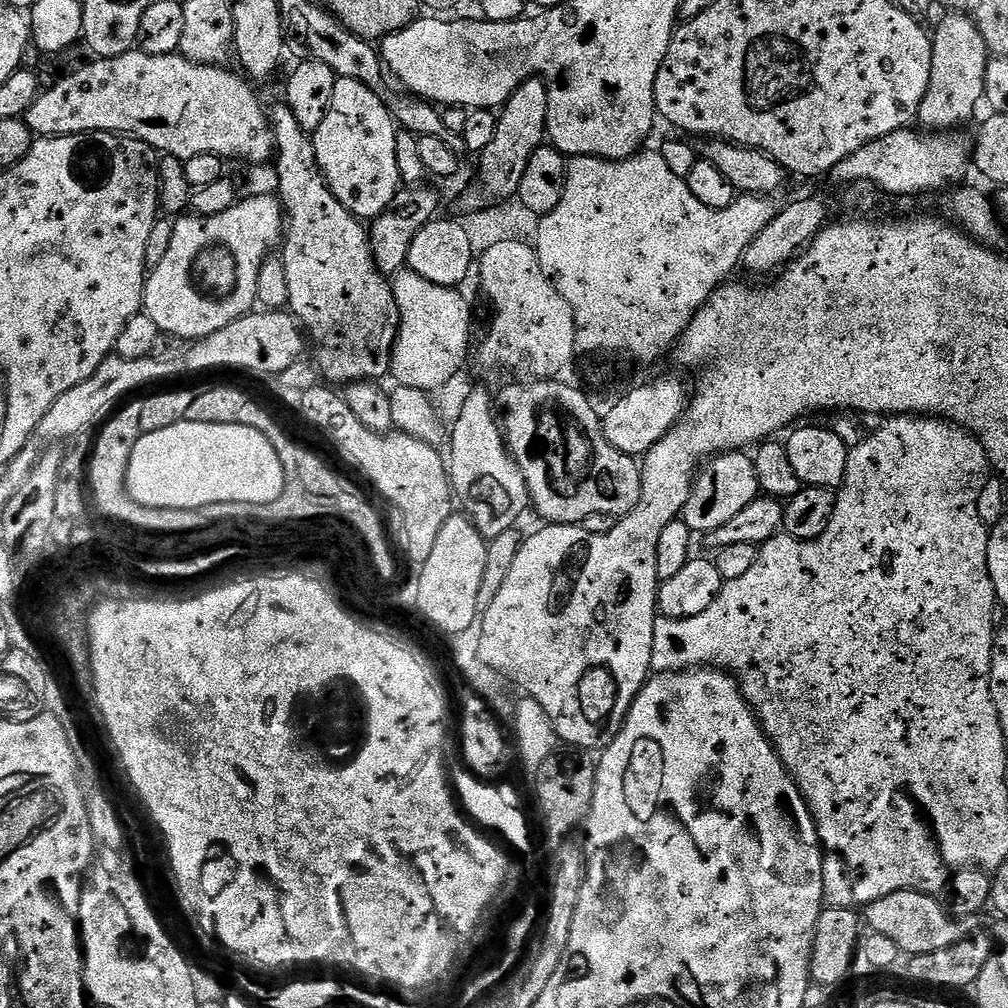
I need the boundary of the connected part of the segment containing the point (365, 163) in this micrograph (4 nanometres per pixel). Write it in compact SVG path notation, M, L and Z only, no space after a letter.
M339 78L322 126L311 133L320 173L329 190L362 222L371 222L384 213L402 187L396 157L397 131L396 121L374 90L354 82L354 78Z

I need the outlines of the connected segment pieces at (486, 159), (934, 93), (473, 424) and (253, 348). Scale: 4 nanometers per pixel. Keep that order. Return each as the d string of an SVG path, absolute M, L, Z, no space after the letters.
M533 78L522 82L518 90L504 103L498 116L498 130L490 146L479 153L480 172L475 173L469 187L461 194L458 207L461 213L467 214L495 208L505 201L513 199L520 191L522 174L526 174L526 166L534 154L546 140L548 127L548 88L543 79Z
M944 14L937 26L936 32L931 33L932 61L930 62L930 86L926 86L924 100L920 104L919 123L928 130L956 130L976 112L976 107L984 100L984 83L990 53L986 42L980 37L976 23L967 14Z
M476 388L465 398L456 421L450 424L447 448L446 467L455 499L459 507L461 504L465 508L461 509L484 539L493 540L505 530L517 527L521 523L520 515L530 508L528 487L526 478L522 478L522 470L508 451L491 391L488 393L484 388Z
M253 310L247 316L230 322L222 330L197 340L185 358L184 364L192 372L207 368L241 368L244 372L257 372L260 376L279 377L282 370L294 366L305 355L306 336L300 321L288 310Z

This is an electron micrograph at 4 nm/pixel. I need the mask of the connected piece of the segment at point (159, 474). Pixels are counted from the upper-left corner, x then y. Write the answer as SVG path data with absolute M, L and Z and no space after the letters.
M183 420L166 430L143 433L130 454L128 493L147 508L174 508L183 514L189 510L208 510L218 503L272 504L284 490L284 467L274 446L261 432L237 424L207 424Z

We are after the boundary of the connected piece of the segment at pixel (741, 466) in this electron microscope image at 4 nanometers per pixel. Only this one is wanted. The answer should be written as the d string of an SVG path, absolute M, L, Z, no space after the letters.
M743 451L725 452L712 457L701 467L696 481L692 483L692 493L684 507L682 518L694 534L707 534L726 526L730 518L742 514L750 502L761 495L758 474L754 474L751 455Z

